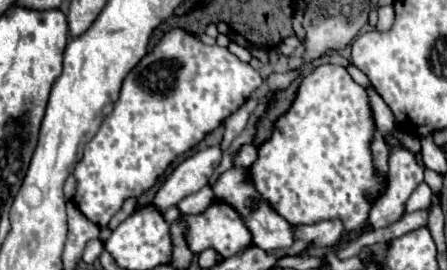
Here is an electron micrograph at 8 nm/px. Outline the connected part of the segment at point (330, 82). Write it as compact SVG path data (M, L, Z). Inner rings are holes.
M332 63L320 65L320 67L316 67L310 75L304 77L304 81L302 81L302 85L300 85L300 89L298 89L298 95L296 95L292 107L288 109L286 115L282 115L282 117L276 121L276 127L274 127L272 137L258 149L258 159L256 159L254 165L250 167L250 179L252 179L254 187L262 193L262 197L264 197L268 203L272 203L272 207L274 207L288 223L308 223L308 225L312 225L312 223L320 223L320 221L326 221L326 219L340 219L340 221L344 223L344 235L340 235L340 239L338 239L338 243L336 243L336 249L334 249L334 251L340 251L342 247L346 247L346 245L352 241L352 239L348 237L350 231L356 231L358 235L372 231L372 227L368 227L366 221L368 221L370 209L372 209L372 205L374 205L374 197L380 195L380 193L386 189L386 179L380 177L380 175L376 175L376 167L374 167L374 161L372 161L372 153L370 153L372 139L374 139L374 115L372 115L372 109L370 109L370 99L368 99L366 89L360 87L360 85L348 75L348 71L346 71L344 67L332 65Z

